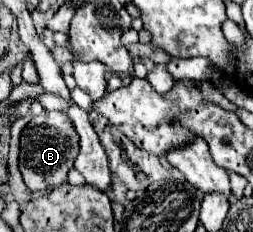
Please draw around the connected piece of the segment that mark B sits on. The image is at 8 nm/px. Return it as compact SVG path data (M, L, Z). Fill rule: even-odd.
M43 111L33 117L21 133L21 151L19 151L19 169L29 191L53 189L65 183L69 169L77 157L77 133L69 117L61 111Z

